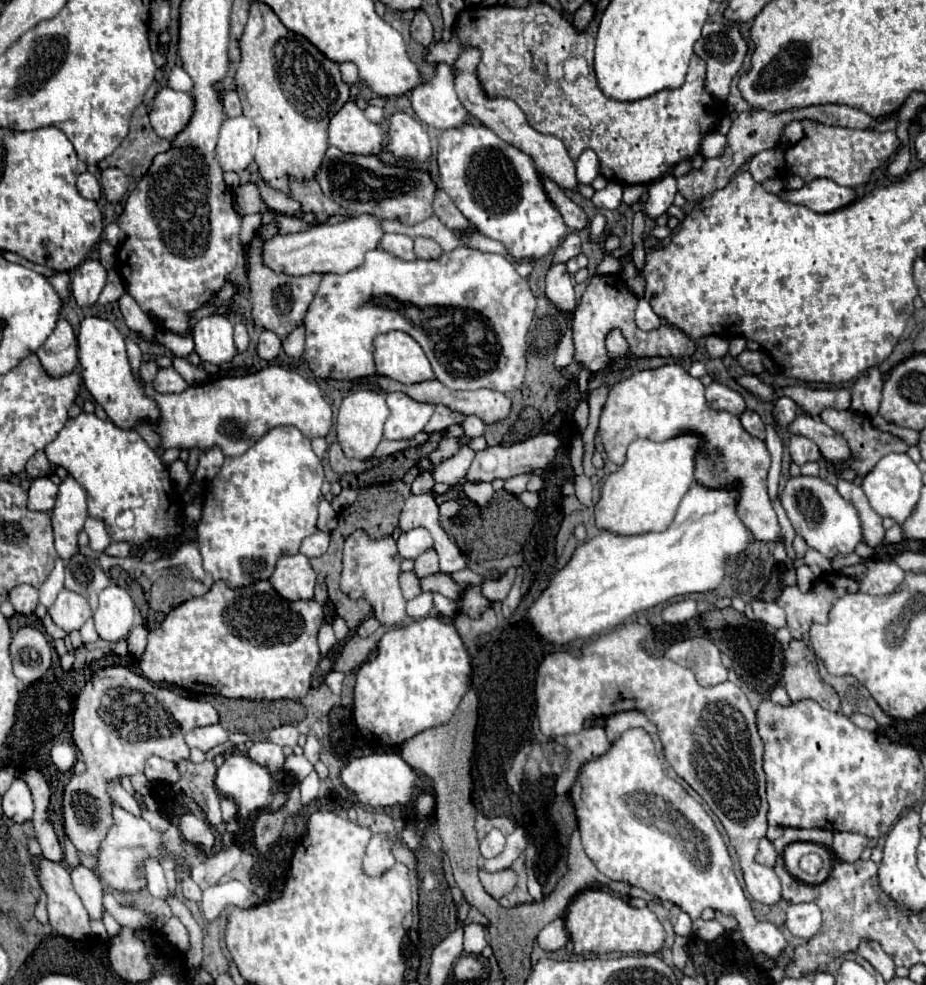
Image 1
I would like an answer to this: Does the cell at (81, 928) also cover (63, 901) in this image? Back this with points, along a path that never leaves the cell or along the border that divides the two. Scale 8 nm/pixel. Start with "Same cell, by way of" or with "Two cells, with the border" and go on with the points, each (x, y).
Same cell, by way of (74, 911)

